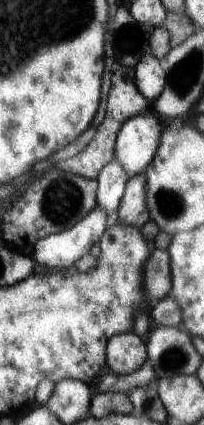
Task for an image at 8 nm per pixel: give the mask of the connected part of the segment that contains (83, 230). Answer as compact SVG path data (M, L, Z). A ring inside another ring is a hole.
M95 207L72 228L48 235L31 249L32 258L39 265L45 265L57 273L65 273L99 242L106 230L106 218Z

